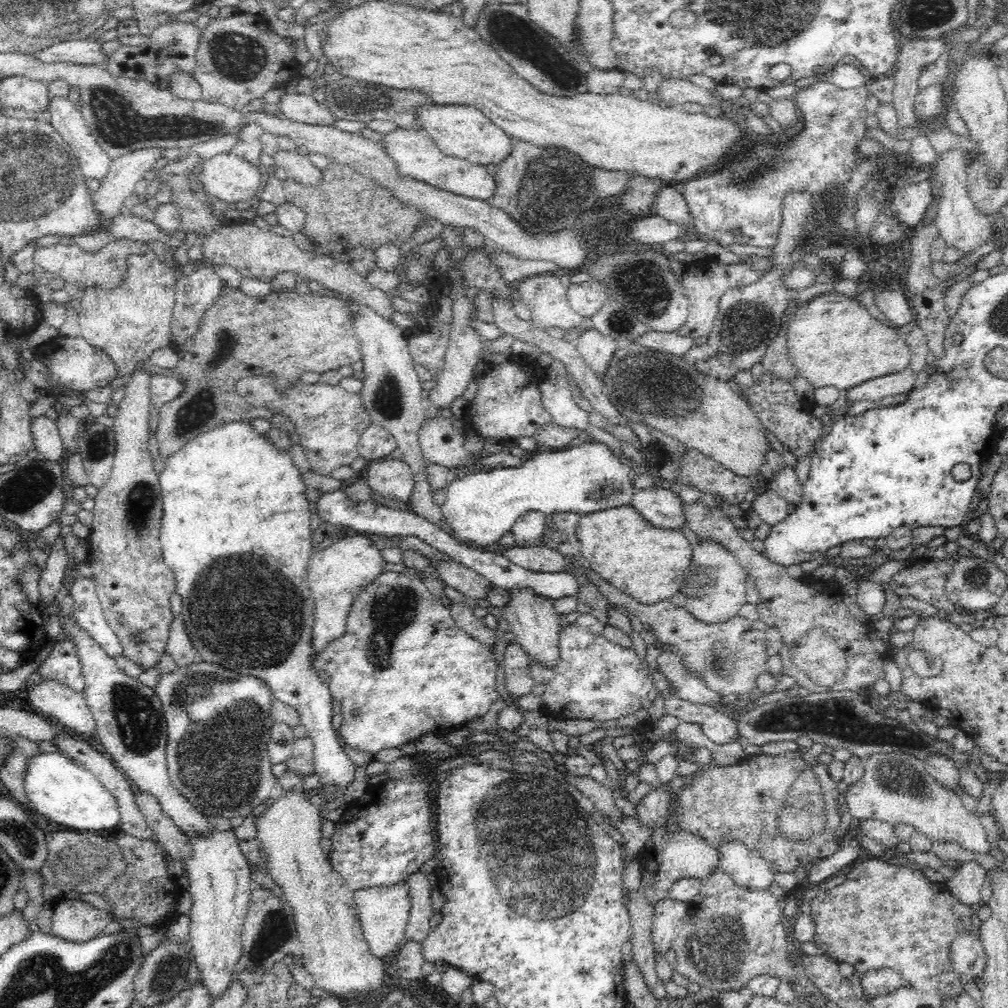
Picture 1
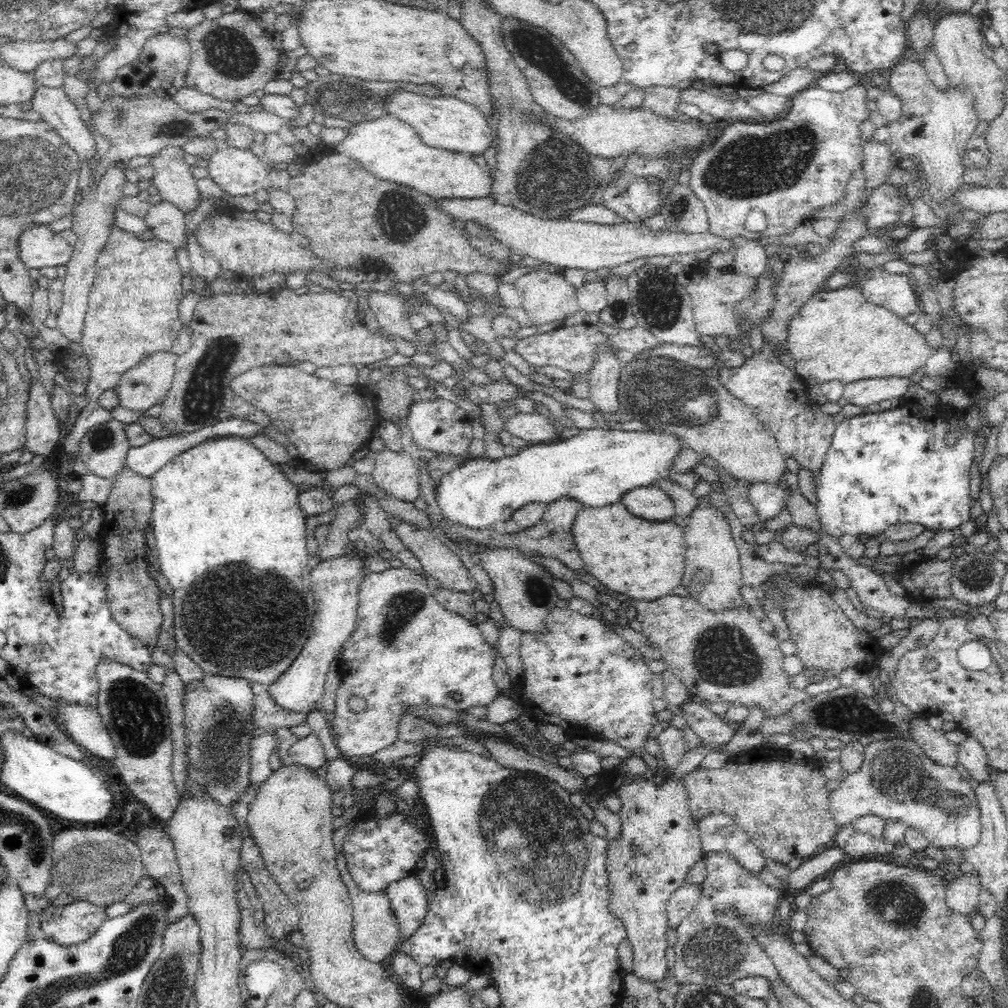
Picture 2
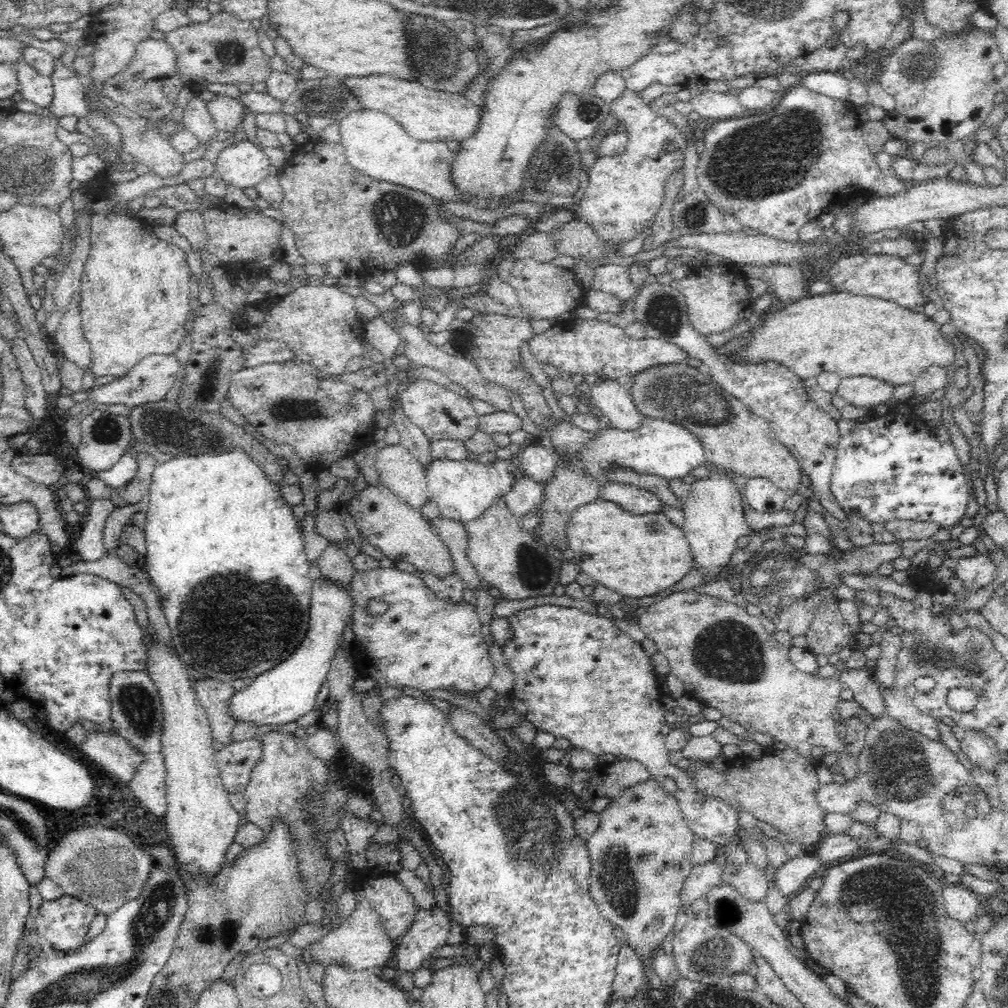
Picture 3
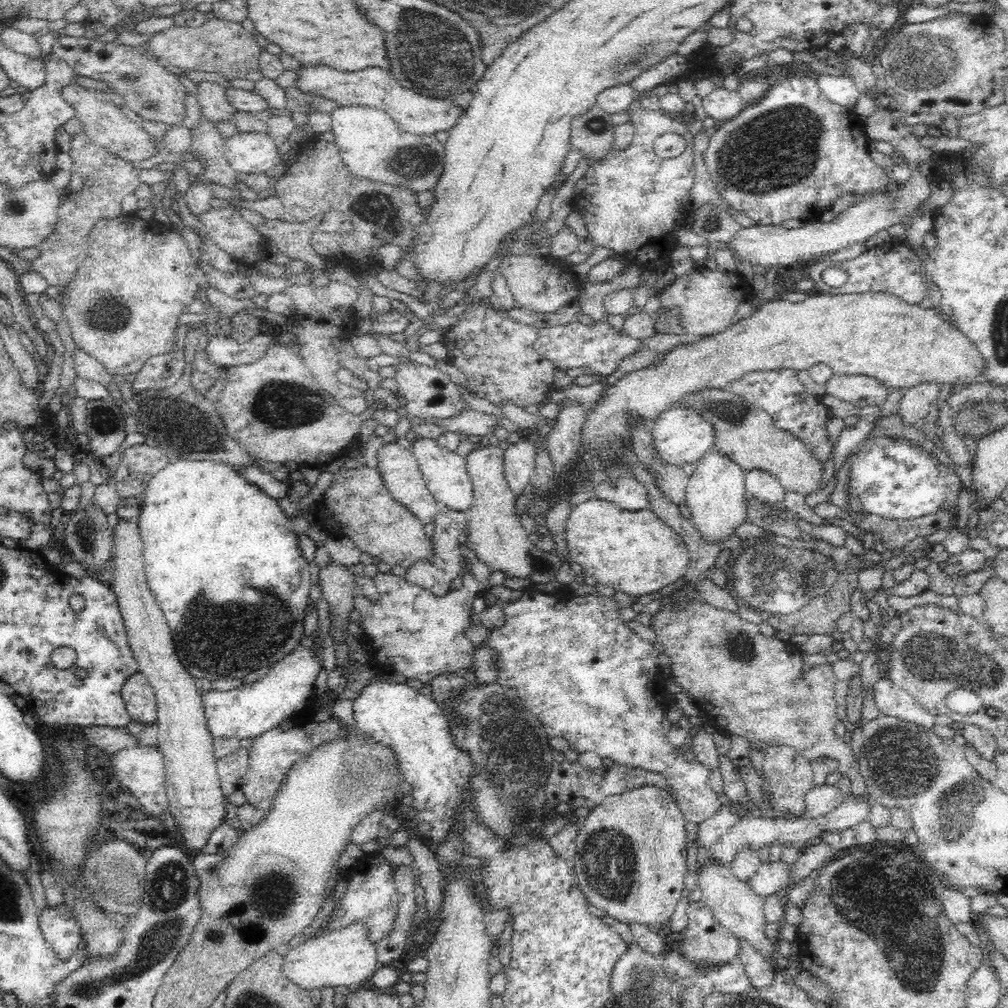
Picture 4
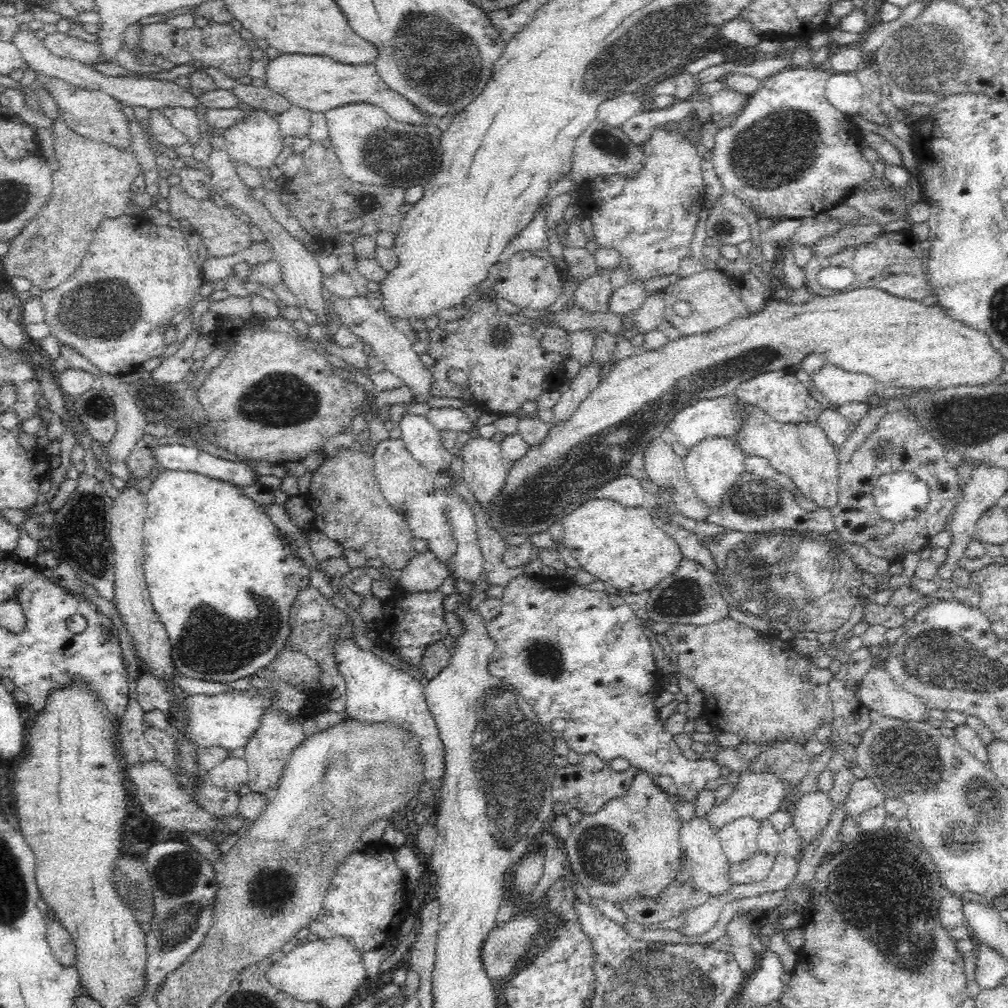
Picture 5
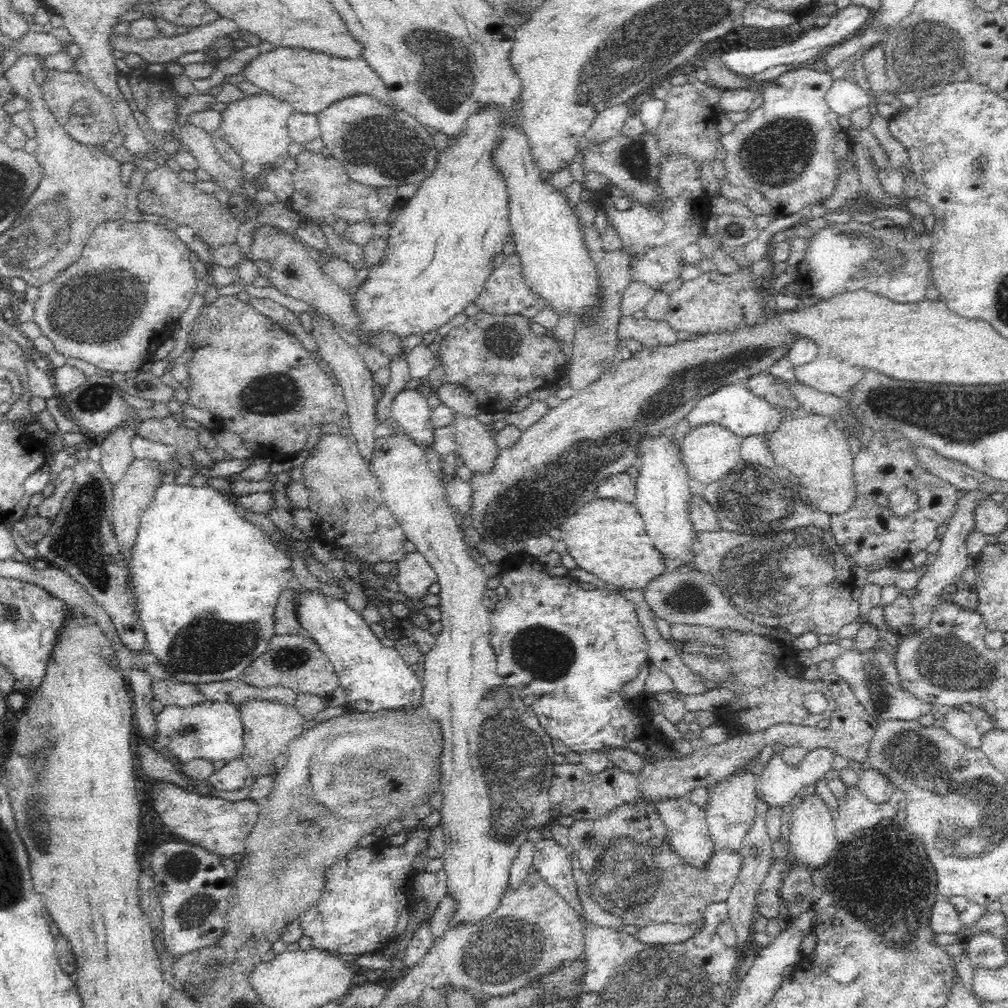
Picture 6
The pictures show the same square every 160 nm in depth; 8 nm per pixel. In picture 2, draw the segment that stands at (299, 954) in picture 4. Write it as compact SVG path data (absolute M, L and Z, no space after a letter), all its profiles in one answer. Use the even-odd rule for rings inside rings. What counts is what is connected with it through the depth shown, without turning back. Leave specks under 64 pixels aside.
M336 851L336 868L342 874L342 881L348 887L351 903L354 909L353 912L353 931L352 938L354 939L358 953L368 962L382 962L386 960L394 951L398 951L402 936L399 931L397 918L393 915L393 910L390 904L390 899L383 893L364 892L358 888L358 885L352 880L351 874L347 869L345 854Z

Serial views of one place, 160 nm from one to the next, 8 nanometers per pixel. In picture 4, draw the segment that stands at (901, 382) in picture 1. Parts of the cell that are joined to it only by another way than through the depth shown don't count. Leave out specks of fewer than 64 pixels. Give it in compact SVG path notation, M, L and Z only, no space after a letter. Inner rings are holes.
M834 375L825 382L826 395L832 395L858 408L882 405L890 388L876 378L857 375Z

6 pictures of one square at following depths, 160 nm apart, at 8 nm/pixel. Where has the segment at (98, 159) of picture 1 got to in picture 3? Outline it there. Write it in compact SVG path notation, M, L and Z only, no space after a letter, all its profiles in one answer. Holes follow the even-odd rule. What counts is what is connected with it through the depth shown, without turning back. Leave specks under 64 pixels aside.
M25 59L15 62L14 67L19 80L19 92L22 93L23 98L39 108L48 108L53 99L51 77L40 74Z

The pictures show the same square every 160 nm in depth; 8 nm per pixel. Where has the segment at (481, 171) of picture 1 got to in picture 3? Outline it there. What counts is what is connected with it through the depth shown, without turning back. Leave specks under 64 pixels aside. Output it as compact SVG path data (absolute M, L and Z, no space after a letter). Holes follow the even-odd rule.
M360 109L338 122L342 146L347 163L362 176L382 182L418 190L432 199L444 202L469 203L472 195L458 192L450 180L451 164L456 152L446 147L446 142L424 142L416 140L389 115L382 111Z

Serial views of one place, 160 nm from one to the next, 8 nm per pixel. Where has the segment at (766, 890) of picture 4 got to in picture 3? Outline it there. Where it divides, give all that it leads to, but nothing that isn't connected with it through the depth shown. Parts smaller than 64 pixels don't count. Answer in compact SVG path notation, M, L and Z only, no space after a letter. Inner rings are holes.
M804 854L788 859L785 864L777 868L774 874L774 884L786 898L799 893L804 882L812 876L817 876L826 866L813 854Z

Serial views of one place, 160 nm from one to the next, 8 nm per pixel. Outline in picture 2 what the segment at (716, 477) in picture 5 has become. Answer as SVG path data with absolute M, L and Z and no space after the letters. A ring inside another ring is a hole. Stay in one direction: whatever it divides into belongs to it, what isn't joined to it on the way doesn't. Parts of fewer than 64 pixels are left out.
M698 497L694 510L685 518L683 527L687 545L685 572L682 578L689 595L698 599L698 604L710 611L747 606L740 595L741 578L740 552L732 537L730 522L722 510L714 507L710 498Z

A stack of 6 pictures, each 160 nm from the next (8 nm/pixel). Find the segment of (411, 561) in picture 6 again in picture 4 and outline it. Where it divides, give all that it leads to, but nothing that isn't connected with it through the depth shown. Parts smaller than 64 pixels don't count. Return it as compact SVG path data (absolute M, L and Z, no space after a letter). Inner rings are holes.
M442 502L437 503L438 512L434 516L435 531L431 538L433 557L430 560L419 560L414 562L412 566L407 569L404 578L416 586L421 586L429 590L433 594L440 596L446 594L450 589L450 583L461 572L461 562L463 557L460 554L458 536L462 534L462 530L466 527L466 522L470 518L469 511L455 511L448 508Z

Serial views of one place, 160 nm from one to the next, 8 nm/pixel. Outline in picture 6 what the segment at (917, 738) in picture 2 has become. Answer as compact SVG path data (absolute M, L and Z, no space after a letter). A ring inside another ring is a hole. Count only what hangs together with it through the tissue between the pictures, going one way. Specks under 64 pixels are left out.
M872 647L862 654L854 648L848 649L830 663L832 664L832 672L848 683L862 707L878 721L918 721L921 716L931 713L929 703L919 700L902 687L901 677L896 663L894 663L894 656L882 648Z

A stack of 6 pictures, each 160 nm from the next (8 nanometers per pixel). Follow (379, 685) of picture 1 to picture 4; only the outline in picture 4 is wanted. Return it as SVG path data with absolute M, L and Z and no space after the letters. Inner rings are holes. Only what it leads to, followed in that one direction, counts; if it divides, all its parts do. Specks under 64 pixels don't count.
M461 562L462 586L458 590L449 590L446 594L437 596L422 588L410 584L404 577L378 571L372 579L380 593L377 601L370 602L370 599L358 595L354 599L354 608L360 612L360 620L364 625L364 640L369 650L369 664L378 672L399 672L408 679L419 680L424 686L429 685L436 676L440 674L459 674L463 678L474 674L474 652L479 646L474 646L464 635L464 631L470 626L472 620L472 602L481 594L482 582L478 581L468 563Z

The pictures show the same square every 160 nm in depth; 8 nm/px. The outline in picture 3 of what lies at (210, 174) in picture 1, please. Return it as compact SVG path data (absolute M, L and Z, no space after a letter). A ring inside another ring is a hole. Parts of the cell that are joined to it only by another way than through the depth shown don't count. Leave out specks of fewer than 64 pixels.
M232 138L217 157L215 173L216 176L221 176L227 185L242 190L255 188L270 174L271 165L268 157L262 144L256 145L248 139L237 141Z

